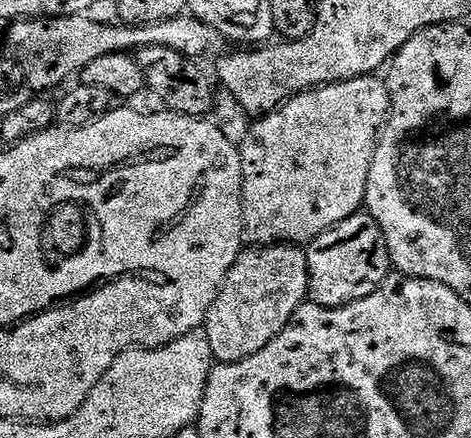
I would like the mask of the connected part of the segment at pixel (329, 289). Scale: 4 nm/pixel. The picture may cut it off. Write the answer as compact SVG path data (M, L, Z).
M347 214L332 227L309 237L305 245L306 280L310 283L309 299L313 303L321 304L323 308L337 308L347 303L369 276L370 265L375 261L376 254L350 254L350 238L354 240L354 236L356 220Z

